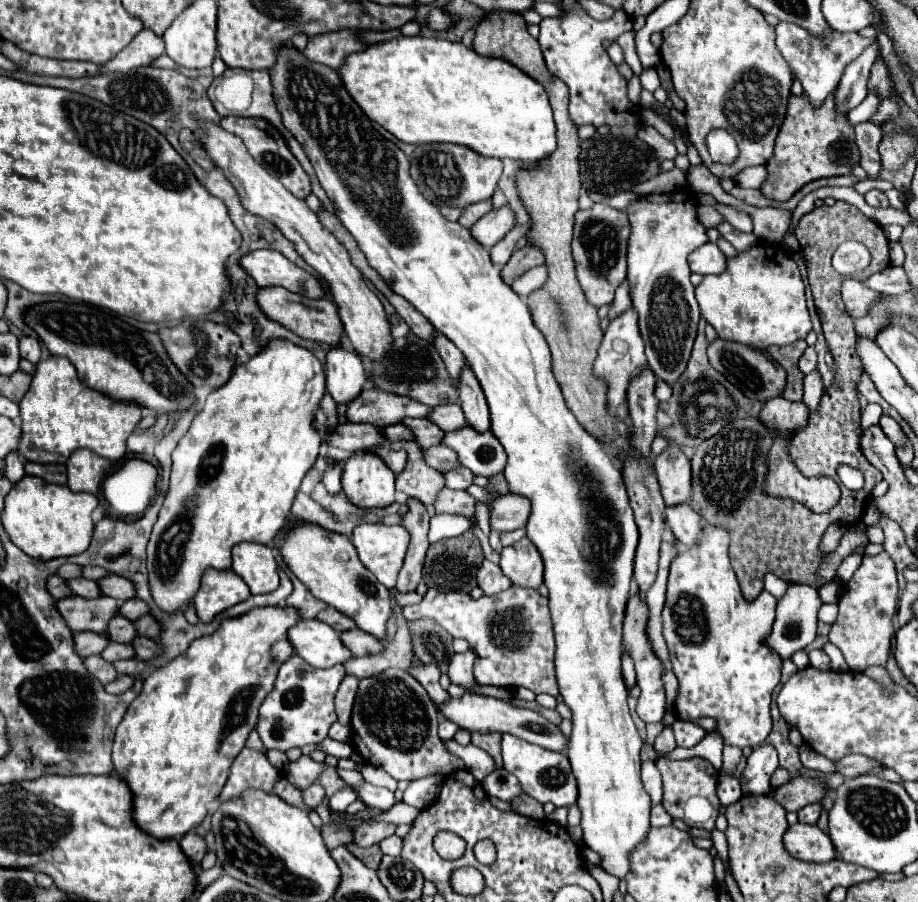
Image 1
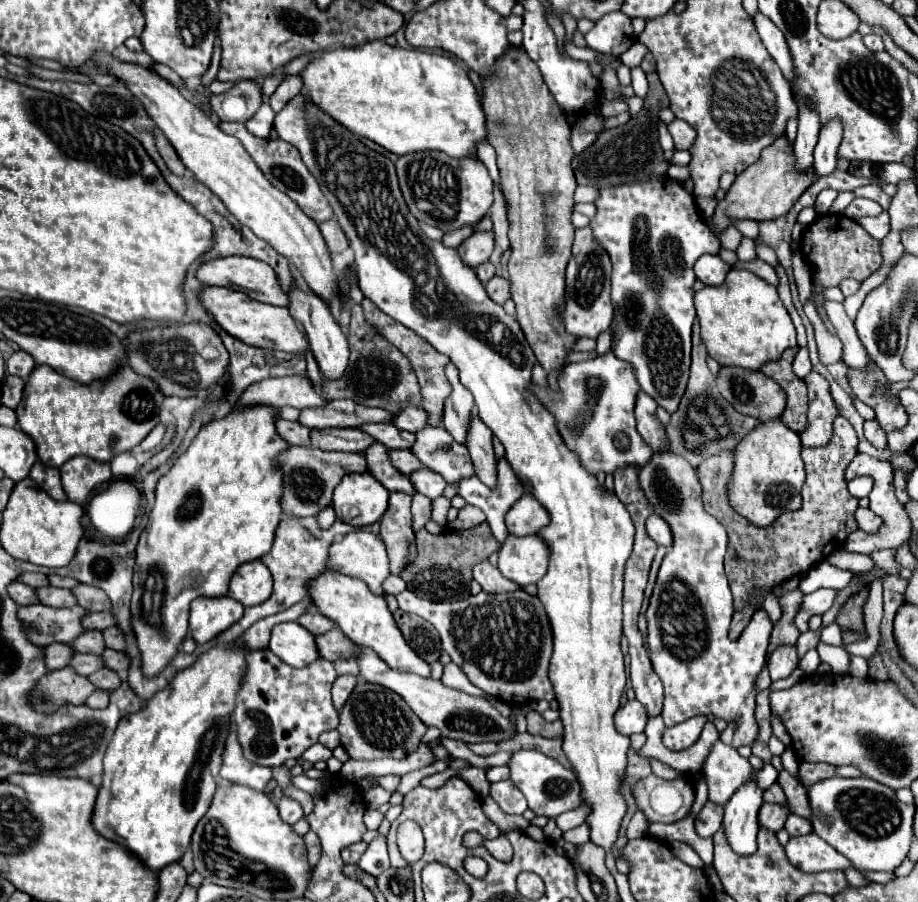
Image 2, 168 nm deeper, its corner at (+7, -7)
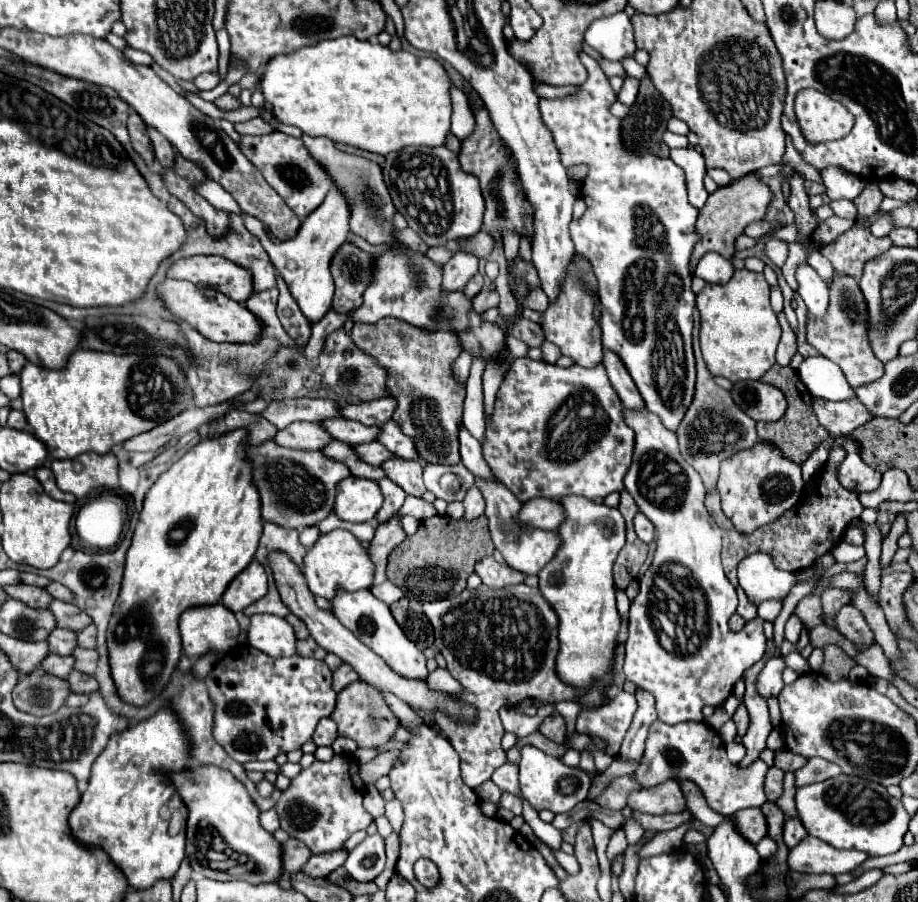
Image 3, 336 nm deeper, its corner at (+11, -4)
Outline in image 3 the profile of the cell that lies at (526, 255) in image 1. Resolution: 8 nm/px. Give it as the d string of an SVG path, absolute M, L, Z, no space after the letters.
M480 290L472 300L476 312L486 312L492 306L498 306L498 292L496 290Z

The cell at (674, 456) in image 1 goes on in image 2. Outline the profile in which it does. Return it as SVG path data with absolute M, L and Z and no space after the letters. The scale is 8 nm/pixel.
M638 391L636 395L636 427L638 433L642 435L642 439L652 447L652 451L660 451L668 447L668 437L664 433L664 429L660 427L660 421L656 417L656 401L652 401L648 395L644 395L644 391Z

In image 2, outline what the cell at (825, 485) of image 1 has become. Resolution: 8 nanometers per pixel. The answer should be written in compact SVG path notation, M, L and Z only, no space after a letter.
M780 419L758 425L734 451L734 471L728 481L730 507L756 527L768 527L784 511L800 509L800 491L806 479L800 451L800 437Z

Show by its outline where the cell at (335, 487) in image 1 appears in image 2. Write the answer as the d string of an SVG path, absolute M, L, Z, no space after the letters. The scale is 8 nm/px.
M326 507L324 511L320 511L320 515L316 517L316 521L318 521L318 527L320 527L320 529L328 529L328 527L336 521L334 509L332 509L332 507Z

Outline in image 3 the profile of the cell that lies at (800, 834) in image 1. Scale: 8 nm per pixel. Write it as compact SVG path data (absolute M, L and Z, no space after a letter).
M806 836L788 852L788 868L802 874L844 874L856 870L868 856L856 850L838 850L820 838Z

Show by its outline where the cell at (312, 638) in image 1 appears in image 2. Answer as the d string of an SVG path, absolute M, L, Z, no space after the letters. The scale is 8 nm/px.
M298 623L274 625L268 649L290 667L306 667L318 659L314 637Z

